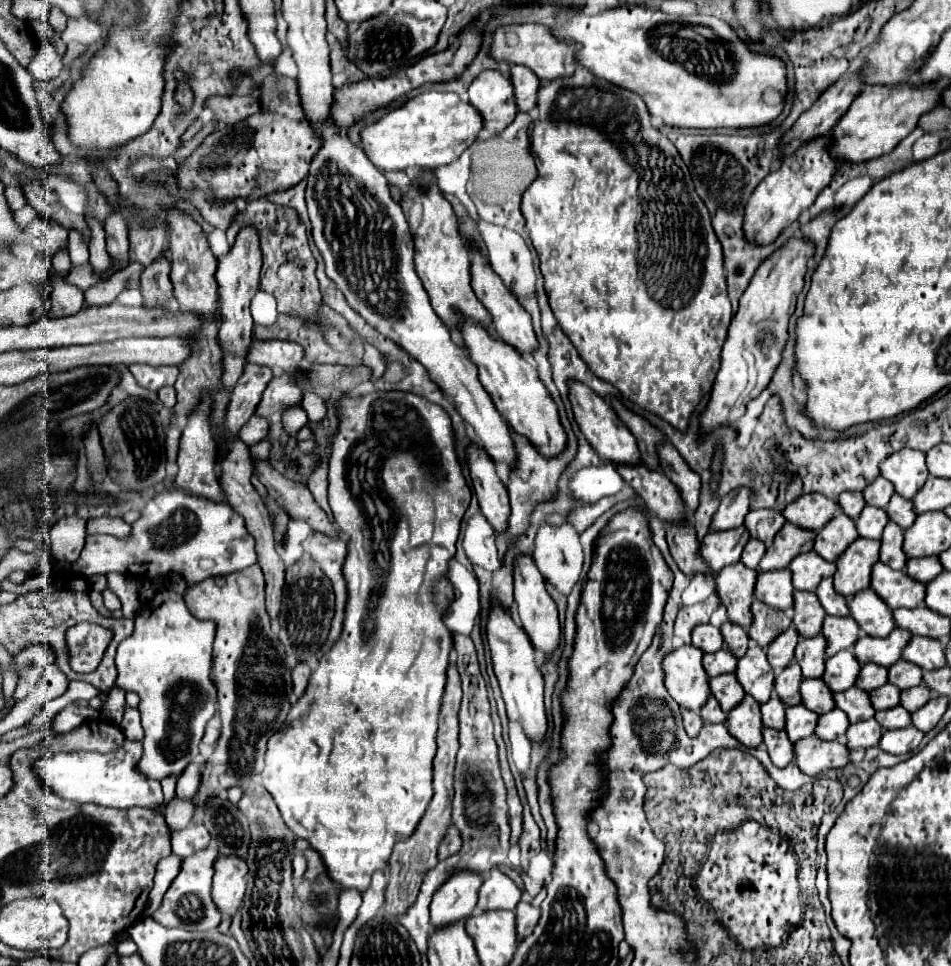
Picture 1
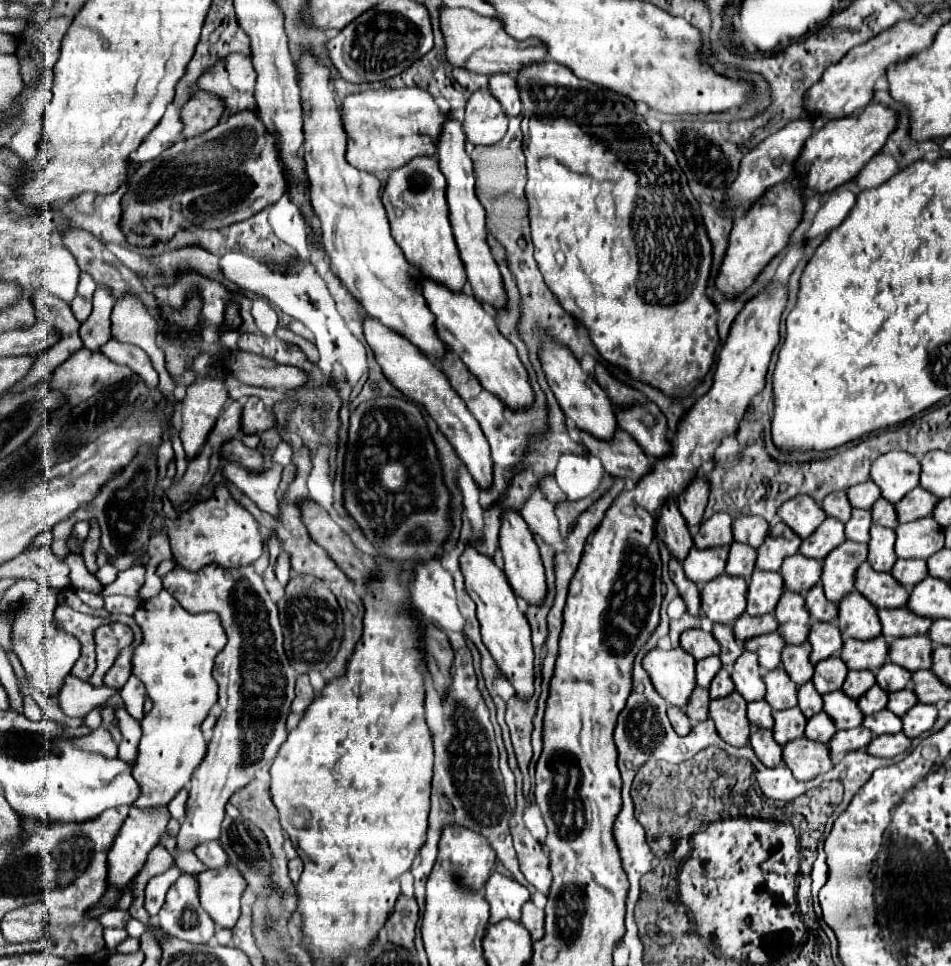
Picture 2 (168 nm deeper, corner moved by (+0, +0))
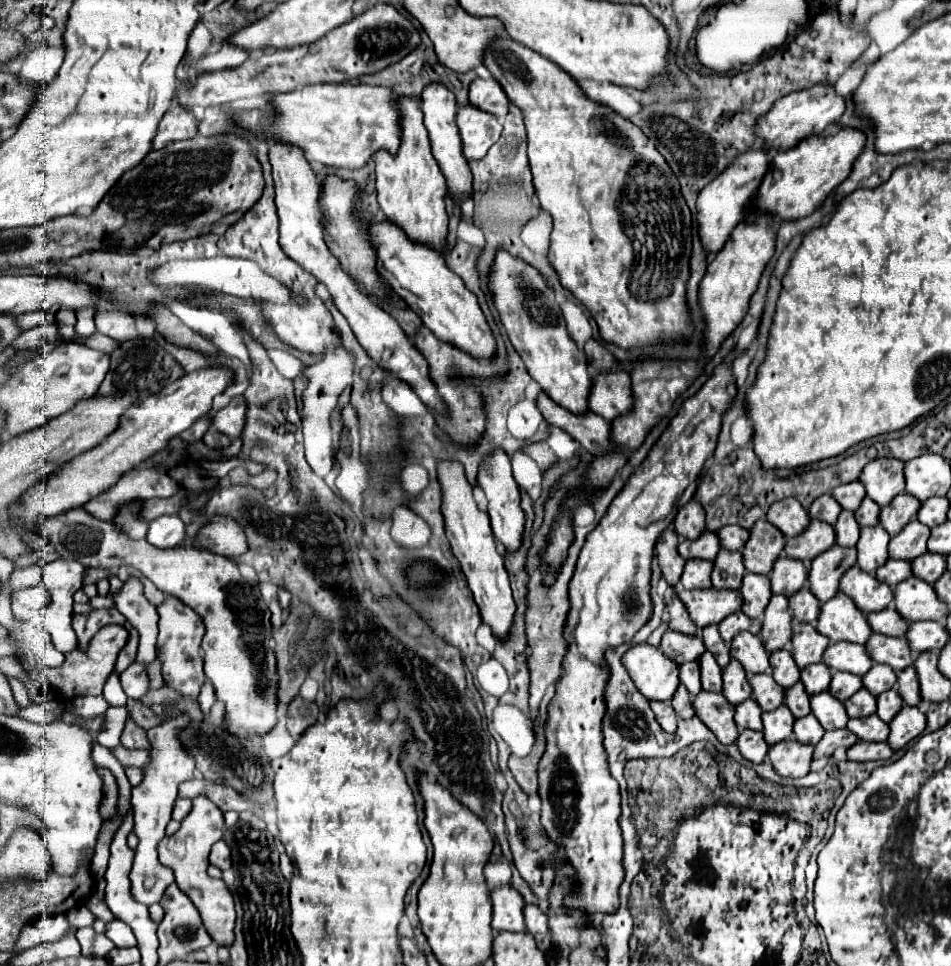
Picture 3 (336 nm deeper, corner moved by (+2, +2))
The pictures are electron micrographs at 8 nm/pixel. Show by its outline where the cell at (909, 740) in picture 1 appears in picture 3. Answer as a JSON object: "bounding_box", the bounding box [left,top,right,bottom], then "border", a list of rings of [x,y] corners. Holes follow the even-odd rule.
{"bounding_box":[846,742,894,762],"border":[[[856,742],[846,750],[848,760],[868,762],[868,760],[888,760],[894,752],[886,742]]]}

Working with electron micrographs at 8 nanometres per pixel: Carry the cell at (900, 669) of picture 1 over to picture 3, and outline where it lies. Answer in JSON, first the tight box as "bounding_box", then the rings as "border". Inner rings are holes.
{"bounding_box":[862,664,896,696],"border":[[[874,664],[874,666],[862,676],[862,686],[864,686],[870,694],[878,696],[880,692],[886,692],[886,690],[894,688],[894,676],[896,676],[896,672],[894,672],[892,668],[886,668],[886,664],[884,664],[884,666],[882,666],[882,664]]]}

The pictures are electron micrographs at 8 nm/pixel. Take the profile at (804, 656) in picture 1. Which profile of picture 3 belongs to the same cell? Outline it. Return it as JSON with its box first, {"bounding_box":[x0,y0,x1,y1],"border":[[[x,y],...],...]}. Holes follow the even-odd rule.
{"bounding_box":[770,650,800,688],"border":[[[776,650],[776,652],[772,652],[770,654],[770,666],[772,666],[772,678],[782,688],[790,688],[792,684],[798,682],[800,670],[794,664],[794,660],[790,660],[790,652],[788,650]]]}

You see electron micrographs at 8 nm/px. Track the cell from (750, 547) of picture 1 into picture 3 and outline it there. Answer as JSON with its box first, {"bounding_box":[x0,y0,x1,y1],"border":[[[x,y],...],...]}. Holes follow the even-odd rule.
{"bounding_box":[710,550,746,590],"border":[[[720,550],[718,556],[714,558],[714,568],[712,568],[710,580],[712,580],[712,586],[718,590],[724,590],[724,588],[736,590],[736,588],[740,588],[744,572],[746,570],[744,570],[740,552]]]}

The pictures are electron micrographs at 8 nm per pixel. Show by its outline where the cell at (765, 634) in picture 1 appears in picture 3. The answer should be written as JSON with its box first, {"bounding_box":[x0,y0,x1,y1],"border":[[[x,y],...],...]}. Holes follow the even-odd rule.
{"bounding_box":[718,612,750,644],"border":[[[734,612],[734,614],[730,614],[728,618],[724,618],[724,620],[718,624],[720,636],[722,636],[722,640],[724,640],[726,644],[730,644],[730,640],[732,640],[738,632],[748,630],[748,626],[750,626],[750,618],[748,618],[748,616],[742,616],[742,612]]]}

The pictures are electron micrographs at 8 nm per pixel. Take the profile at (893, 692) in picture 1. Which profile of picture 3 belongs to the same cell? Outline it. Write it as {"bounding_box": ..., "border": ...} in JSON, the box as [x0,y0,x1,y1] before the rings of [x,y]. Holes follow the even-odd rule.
{"bounding_box":[844,688,876,718],"border":[[[860,688],[850,700],[844,702],[844,708],[850,718],[866,718],[866,716],[874,714],[874,700],[876,698],[870,696],[870,692]]]}

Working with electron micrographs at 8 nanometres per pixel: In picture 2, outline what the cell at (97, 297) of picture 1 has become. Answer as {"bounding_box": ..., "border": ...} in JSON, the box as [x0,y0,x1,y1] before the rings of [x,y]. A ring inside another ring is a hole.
{"bounding_box":[72,296,92,322],"border":[[[76,296],[76,298],[72,300],[72,312],[74,312],[76,320],[84,322],[84,320],[90,316],[90,312],[92,312],[92,302],[90,302],[88,298]]]}

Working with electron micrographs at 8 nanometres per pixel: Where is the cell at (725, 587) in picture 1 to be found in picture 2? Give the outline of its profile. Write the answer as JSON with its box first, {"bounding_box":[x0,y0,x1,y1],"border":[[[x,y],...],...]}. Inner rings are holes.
{"bounding_box":[702,574,748,626],"border":[[[720,574],[702,586],[702,612],[720,624],[732,626],[746,610],[748,584],[740,576]]]}

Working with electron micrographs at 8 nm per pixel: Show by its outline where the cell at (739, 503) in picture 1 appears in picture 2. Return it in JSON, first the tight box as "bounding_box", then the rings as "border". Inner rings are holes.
{"bounding_box":[694,512,732,548],"border":[[[716,512],[710,520],[706,520],[698,534],[694,536],[694,544],[698,548],[712,548],[732,542],[732,516],[726,512]]]}

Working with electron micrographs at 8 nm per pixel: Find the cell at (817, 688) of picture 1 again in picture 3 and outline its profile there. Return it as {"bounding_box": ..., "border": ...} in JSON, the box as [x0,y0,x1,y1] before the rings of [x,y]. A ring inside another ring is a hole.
{"bounding_box":[784,682,810,718],"border":[[[796,682],[794,686],[786,688],[784,692],[784,704],[790,708],[794,718],[802,718],[806,714],[810,714],[810,700],[806,696],[806,690],[802,688],[802,682]]]}

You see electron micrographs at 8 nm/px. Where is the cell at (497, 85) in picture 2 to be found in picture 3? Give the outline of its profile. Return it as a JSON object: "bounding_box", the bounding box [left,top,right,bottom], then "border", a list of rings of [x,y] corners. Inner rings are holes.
{"bounding_box":[468,78,508,118],"border":[[[476,78],[468,88],[468,104],[496,116],[504,118],[508,114],[508,96],[502,92],[502,86],[492,78]]]}

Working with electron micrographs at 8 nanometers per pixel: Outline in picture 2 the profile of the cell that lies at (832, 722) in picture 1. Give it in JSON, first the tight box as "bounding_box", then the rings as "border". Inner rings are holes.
{"bounding_box":[806,710,836,744],"border":[[[824,710],[818,712],[818,714],[814,714],[814,716],[808,720],[808,724],[806,724],[806,736],[808,736],[810,740],[828,744],[834,734],[836,734],[836,726],[832,724],[832,718],[830,718]]]}

